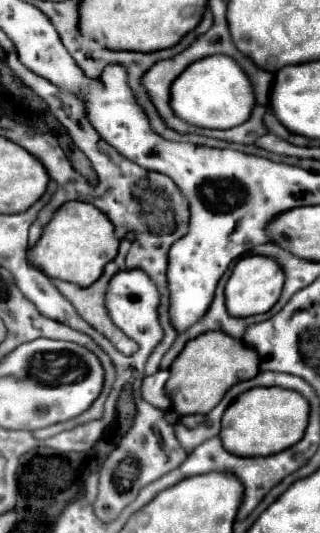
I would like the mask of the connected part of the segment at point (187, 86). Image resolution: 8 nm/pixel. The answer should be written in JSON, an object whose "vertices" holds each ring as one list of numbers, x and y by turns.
{"vertices":[[225,55,205,57,201,61,191,63,169,89,169,107,171,111,185,123,207,129,229,129,233,125,241,125,249,119,249,113,255,105,253,87,241,67]]}

